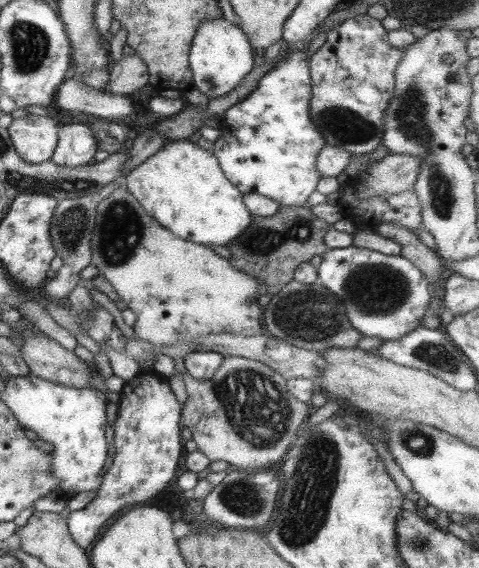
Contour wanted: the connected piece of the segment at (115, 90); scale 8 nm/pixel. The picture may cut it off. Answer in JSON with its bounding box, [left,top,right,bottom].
[103,55,150,96]

